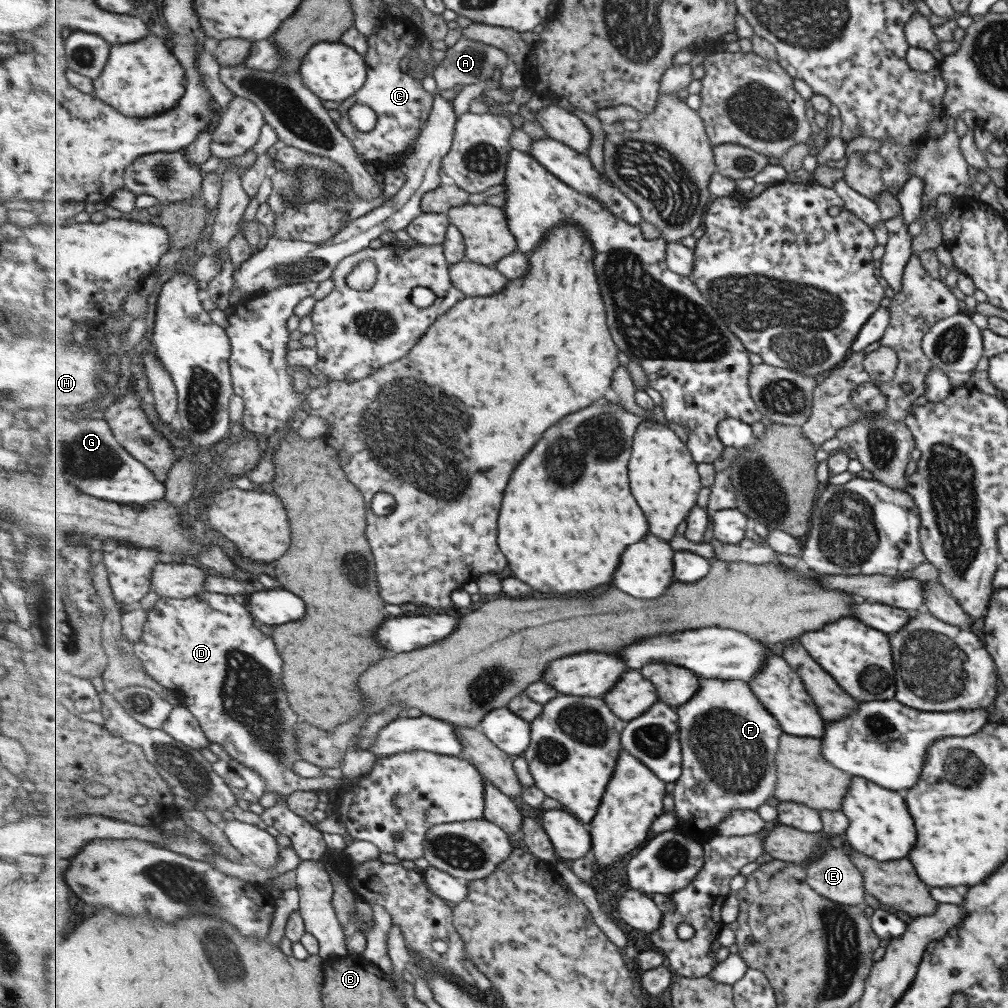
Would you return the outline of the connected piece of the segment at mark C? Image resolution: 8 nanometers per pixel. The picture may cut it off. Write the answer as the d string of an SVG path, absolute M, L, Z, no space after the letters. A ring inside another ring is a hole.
M384 15L377 28L368 38L369 48L364 56L368 63L368 79L352 98L341 102L337 110L341 117L338 126L351 139L362 163L385 169L397 167L398 162L411 153L411 143L420 139L424 125L432 116L437 94L431 94L423 88L423 79L417 80L401 70L401 60L416 48L425 33L417 31L410 21L391 15ZM357 104L371 106L377 112L377 127L373 131L361 132L359 128L353 127L349 114Z

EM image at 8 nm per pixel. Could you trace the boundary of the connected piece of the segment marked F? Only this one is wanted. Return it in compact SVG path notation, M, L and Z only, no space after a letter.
M708 679L701 680L700 690L697 691L697 696L694 696L688 703L682 704L676 708L680 717L680 741L683 745L683 764L681 778L674 783L677 786L675 790L675 804L677 804L677 816L680 817L681 823L677 827L680 831L683 831L688 837L698 840L700 843L707 843L709 839L719 835L716 826L722 823L733 811L736 810L752 810L755 811L759 806L767 804L767 800L774 796L777 786L777 763L776 756L780 747L780 737L785 734L781 723L777 721L777 718L772 715L771 712L765 708L765 705L757 698L755 692L753 692L752 685L742 680L719 680Z

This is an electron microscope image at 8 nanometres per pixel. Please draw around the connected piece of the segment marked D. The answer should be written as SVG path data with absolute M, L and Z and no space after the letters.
M207 591L207 592L204 592L204 593L203 593L203 594L197 594L197 596L193 596L193 597L190 597L190 598L187 598L187 599L175 599L175 598L168 598L168 597L161 597L161 598L160 598L160 599L159 599L159 600L158 600L158 601L157 601L157 602L156 602L156 604L155 604L155 605L154 605L154 607L153 607L153 608L151 608L151 610L150 610L150 611L149 611L149 612L148 612L148 620L147 620L147 623L146 623L146 624L145 624L145 627L144 627L144 632L143 632L143 638L141 638L141 639L139 639L139 640L138 640L138 641L137 641L137 642L136 642L136 643L135 643L135 645L133 645L133 650L134 650L134 652L135 652L135 653L136 653L136 654L137 654L137 656L139 656L139 658L141 658L141 661L142 661L142 662L143 662L143 664L144 664L144 666L145 666L145 671L146 671L146 672L147 672L147 674L148 674L148 675L149 675L149 676L151 676L151 677L152 677L152 678L153 678L153 679L154 679L154 680L155 680L155 681L157 681L157 682L158 682L158 683L159 683L159 684L160 684L160 685L162 685L162 686L163 686L163 687L164 687L164 688L165 688L165 689L167 689L167 690L169 690L169 691L171 691L171 692L176 692L176 693L177 693L177 694L179 694L179 696L180 696L180 698L181 698L181 700L183 700L183 704L184 704L184 706L186 706L186 707L187 707L187 708L188 708L188 709L189 709L189 710L190 710L190 711L191 711L191 712L192 712L192 713L193 713L193 714L194 714L194 715L195 715L195 716L196 716L196 717L197 717L197 720L199 720L199 722L200 722L200 726L201 726L201 727L202 727L202 728L203 728L203 731L205 731L205 733L206 733L206 734L207 734L207 738L209 738L209 741L211 741L211 742L213 742L213 743L215 743L215 744L219 744L219 745L221 745L221 746L223 746L223 749L224 749L224 750L225 750L225 751L226 751L226 752L227 752L227 753L228 753L228 754L229 754L229 755L230 755L230 756L231 756L231 758L233 758L233 759L235 759L235 760L238 760L238 761L239 761L239 762L241 762L241 764L244 764L244 765L245 765L245 766L248 766L248 767L249 767L249 768L254 768L254 769L255 769L255 770L256 770L256 771L257 771L257 772L258 772L258 773L259 773L259 774L261 774L261 776L262 776L262 777L263 777L263 778L264 778L264 779L265 779L265 780L266 780L266 781L267 781L267 782L268 782L268 791L273 791L273 792L277 792L277 793L278 793L278 794L280 794L280 795L284 795L284 796L287 796L287 797L286 797L286 800L285 800L285 803L283 803L283 800L282 800L282 799L281 799L281 801L279 801L279 802L277 802L277 804L275 804L275 805L274 805L274 806L272 806L272 807L268 807L268 808L265 808L265 809L264 809L264 811L263 811L263 813L262 813L262 814L261 814L261 815L260 815L260 818L262 818L262 820L263 820L263 821L264 821L264 822L265 822L265 824L266 824L266 825L268 825L268 826L273 826L273 827L274 827L274 828L275 828L275 829L276 829L276 830L277 830L277 831L279 831L279 832L280 832L280 834L283 834L283 835L285 835L285 836L288 836L288 837L289 837L289 838L290 838L290 840L291 840L291 842L292 842L292 847L293 847L293 848L294 848L294 850L295 850L295 851L296 851L296 854L297 854L297 855L298 855L298 856L299 856L299 857L300 857L300 858L301 858L301 859L302 859L302 860L303 860L303 861L304 861L304 860L308 860L308 861L320 861L320 859L319 859L319 858L321 858L321 856L323 856L323 853L324 853L324 852L325 852L325 851L326 851L326 850L328 850L328 844L327 844L327 843L326 843L326 840L325 840L325 839L324 839L324 838L323 838L323 834L322 834L322 833L321 833L321 829L320 829L320 828L316 828L316 827L313 827L313 826L311 826L311 824L310 824L310 823L309 823L309 820L308 820L308 819L306 819L306 818L303 818L303 817L302 817L302 816L299 816L299 815L298 815L298 814L297 814L297 813L295 813L295 812L293 812L293 811L292 811L292 810L291 810L291 809L290 809L290 808L289 808L289 807L288 807L288 803L287 803L287 798L289 798L289 796L291 796L291 795L292 795L292 794L293 794L293 793L294 793L294 792L295 792L295 791L309 791L309 790L323 790L323 791L330 791L330 792L332 792L332 793L334 793L334 794L335 794L335 793L336 793L336 789L337 789L337 788L339 788L339 786L340 786L340 784L339 784L339 782L337 782L337 781L330 781L330 780L319 780L319 778L303 778L303 777L302 777L302 776L299 776L299 774L297 774L297 773L296 773L296 772L295 772L295 771L294 771L294 764L295 764L295 762L297 762L297 761L298 761L298 760L302 760L302 758L301 758L301 755L300 755L300 754L299 754L299 753L298 753L298 748L299 748L299 742L297 742L297 735L296 735L296 733L297 733L297 732L299 732L299 730L301 730L301 725L302 725L302 722L299 722L299 716L297 716L297 714L295 714L295 712L293 712L293 708L291 708L291 704L289 704L289 700L287 700L287 694L285 694L285 690L283 690L283 682L281 682L281 680L283 680L283 664L285 664L285 662L283 662L283 658L281 658L281 656L279 656L279 652L277 652L277 646L276 646L276 641L275 641L275 640L273 640L273 638L272 638L272 637L270 637L270 638L269 638L269 636L267 636L267 634L263 634L263 632L261 632L261 630L259 630L259 628L257 628L257 626L255 626L255 622L256 622L256 620L253 620L253 616L251 616L251 612L249 612L249 610L247 610L247 608L246 608L246 607L245 607L245 606L244 606L244 604L242 604L242 603L241 603L241 602L240 602L240 600L239 600L239 599L238 599L238 598L236 598L236 597L234 597L234 596L231 596L231 595L225 595L225 594L218 594L218 593L211 593L211 592L208 592L208 591Z

